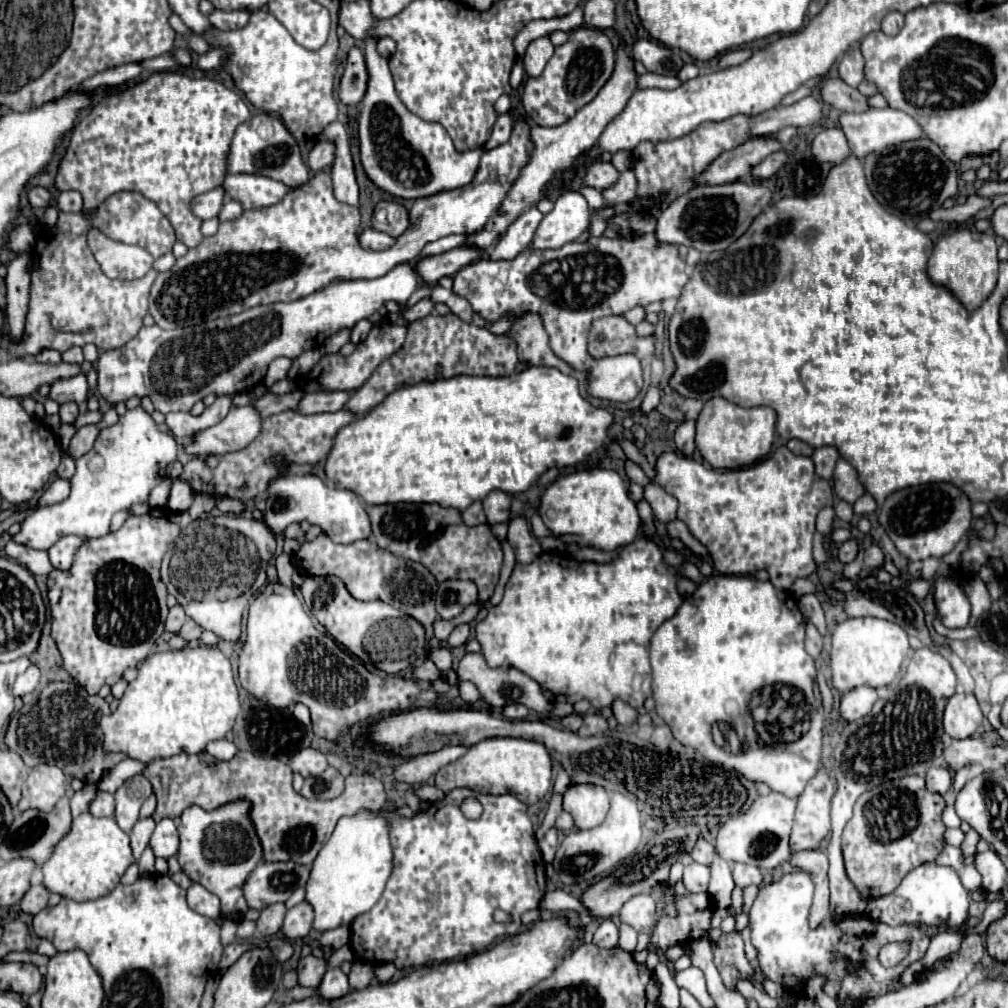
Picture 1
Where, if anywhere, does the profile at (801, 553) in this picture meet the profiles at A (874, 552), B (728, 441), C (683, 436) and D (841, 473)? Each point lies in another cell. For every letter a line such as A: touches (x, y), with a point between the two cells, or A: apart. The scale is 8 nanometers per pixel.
A: apart
B: touches (760, 459)
C: touches (683, 454)
D: touches (832, 489)

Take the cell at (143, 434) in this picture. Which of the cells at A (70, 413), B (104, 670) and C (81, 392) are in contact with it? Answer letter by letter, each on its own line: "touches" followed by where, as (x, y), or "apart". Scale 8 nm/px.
A: apart
B: touches (97, 537)
C: apart

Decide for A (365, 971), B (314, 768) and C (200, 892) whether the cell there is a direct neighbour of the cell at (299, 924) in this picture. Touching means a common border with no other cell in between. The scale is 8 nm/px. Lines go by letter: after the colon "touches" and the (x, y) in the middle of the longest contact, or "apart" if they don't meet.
A: apart
B: apart
C: apart

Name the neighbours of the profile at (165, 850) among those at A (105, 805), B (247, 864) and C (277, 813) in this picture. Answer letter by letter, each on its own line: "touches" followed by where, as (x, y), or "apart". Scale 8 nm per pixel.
A: apart
B: touches (178, 838)
C: touches (166, 817)

